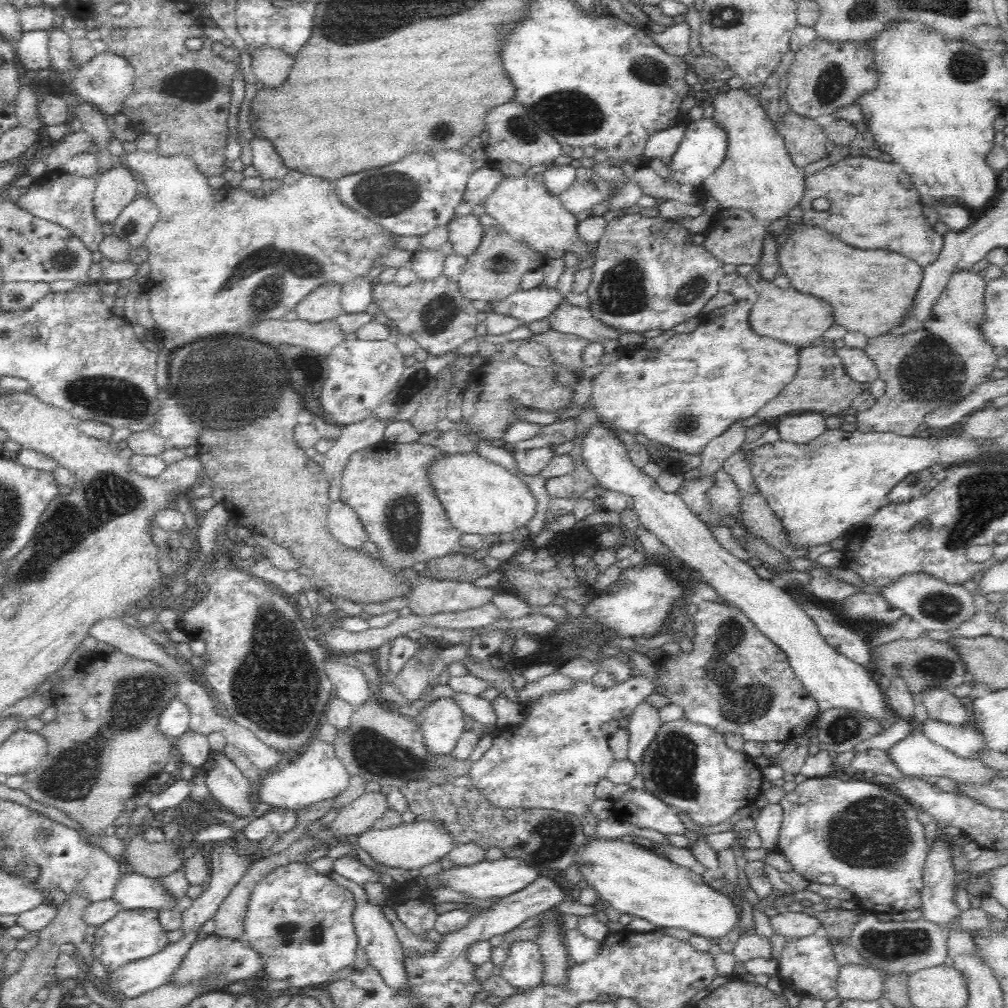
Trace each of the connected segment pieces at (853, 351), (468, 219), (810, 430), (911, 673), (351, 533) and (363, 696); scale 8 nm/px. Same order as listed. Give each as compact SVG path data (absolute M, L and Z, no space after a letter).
M842 347L837 350L842 359L845 373L857 383L868 384L879 378L875 362L860 348Z
M472 214L454 217L449 222L447 229L454 252L466 260L476 252L485 231L479 218Z
M801 413L782 418L777 428L782 440L803 445L818 438L827 425L820 413Z
M924 632L914 639L898 639L884 643L875 648L873 659L877 658L877 662L872 662L871 671L877 675L878 664L881 666L881 673L890 677L890 674L901 676L908 685L910 692L920 692L928 686L941 686L953 692L957 686L968 681L967 670L964 661L961 659L959 652L953 644L947 641L936 641L930 638L928 632Z
M338 498L330 504L327 516L327 528L338 543L350 549L362 548L367 535L356 511Z
M331 659L325 661L325 669L334 693L354 709L375 695L375 690L357 665L350 666Z

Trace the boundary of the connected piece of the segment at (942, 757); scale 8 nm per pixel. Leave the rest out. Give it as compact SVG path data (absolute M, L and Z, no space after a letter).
M919 731L908 735L903 741L897 742L896 746L892 746L887 752L890 753L890 759L892 759L894 765L906 776L920 777L930 781L948 778L959 788L966 785L983 787L989 785L993 780L1002 778L1002 776L999 776L1002 770L990 768L978 758L966 759L953 754L943 746L938 746L935 742L926 738Z

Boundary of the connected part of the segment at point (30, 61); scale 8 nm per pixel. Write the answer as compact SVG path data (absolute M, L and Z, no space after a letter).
M44 29L28 30L24 31L21 37L20 42L14 48L18 64L34 72L49 69L49 31Z

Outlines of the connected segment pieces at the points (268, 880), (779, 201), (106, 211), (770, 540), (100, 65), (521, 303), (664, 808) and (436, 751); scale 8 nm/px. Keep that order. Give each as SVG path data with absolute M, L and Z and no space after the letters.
M294 861L264 874L250 892L243 922L245 946L258 952L263 959L261 976L286 982L291 991L292 988L326 986L340 970L352 967L358 946L353 923L356 903L348 888L336 883L329 875L319 874L308 863Z
M733 84L727 92L713 93L714 121L720 123L728 137L728 148L723 163L713 172L707 182L710 197L721 209L748 211L756 220L772 224L775 220L788 217L793 208L800 206L805 195L805 173L798 168L788 154L783 136L777 131L773 121L767 118L758 96L748 95L746 88Z
M114 160L113 166L97 176L97 185L93 194L96 218L104 222L113 222L114 218L134 200L138 179L126 162Z
M744 493L743 518L751 537L762 540L766 546L778 550L790 560L808 558L810 547L796 547L792 544L780 518L761 495Z
M107 49L100 54L95 54L89 62L80 64L75 68L71 80L75 95L81 100L95 105L103 114L114 116L121 112L125 98L133 91L135 81L133 66L122 56L113 54Z
M555 288L518 289L516 292L508 294L506 298L502 298L502 300L488 302L483 311L487 314L496 313L510 316L518 320L521 325L527 325L550 315L550 312L562 302L563 297Z
M644 788L624 793L620 800L611 800L615 809L625 806L630 826L652 828L662 834L685 834L684 823L678 817L679 810L668 806Z
M439 698L426 706L420 728L422 742L433 756L450 756L464 732L463 710L452 698Z

